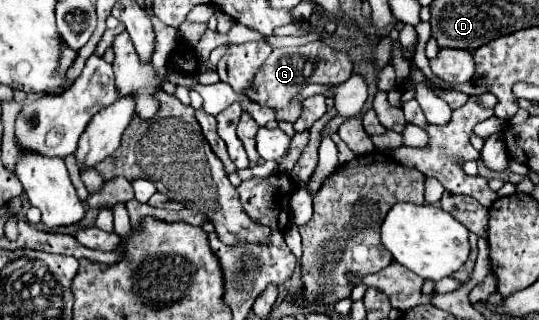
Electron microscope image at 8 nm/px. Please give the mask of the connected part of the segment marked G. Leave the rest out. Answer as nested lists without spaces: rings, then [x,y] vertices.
[[[313,43],[299,47],[297,51],[273,49],[267,61],[257,71],[253,85],[247,89],[247,97],[259,105],[267,105],[277,109],[277,121],[285,119],[295,123],[299,117],[301,103],[291,103],[291,99],[309,83],[343,83],[349,79],[353,71],[353,61],[347,53],[335,49],[313,49]]]

